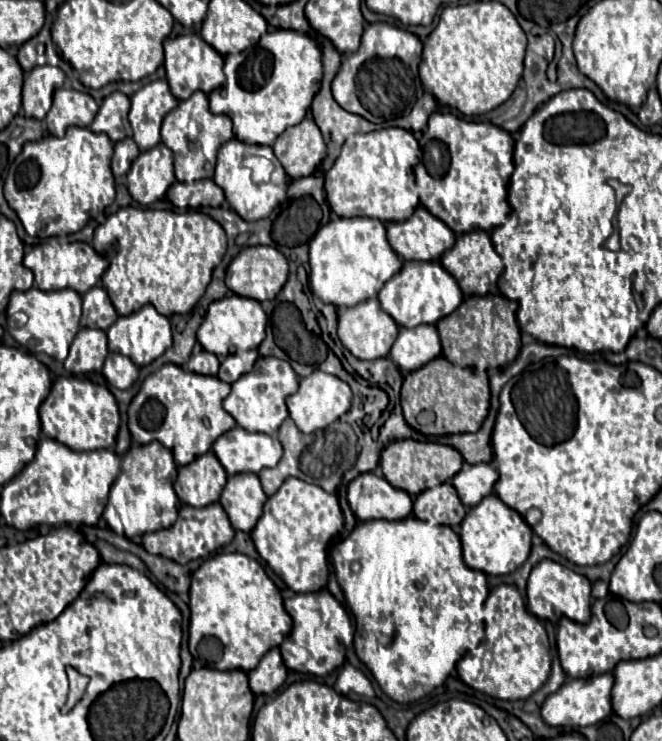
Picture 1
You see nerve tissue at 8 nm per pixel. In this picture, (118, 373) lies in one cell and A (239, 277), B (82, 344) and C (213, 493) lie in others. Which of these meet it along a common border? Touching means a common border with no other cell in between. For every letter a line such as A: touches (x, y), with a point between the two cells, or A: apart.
A: apart
B: touches (104, 361)
C: apart

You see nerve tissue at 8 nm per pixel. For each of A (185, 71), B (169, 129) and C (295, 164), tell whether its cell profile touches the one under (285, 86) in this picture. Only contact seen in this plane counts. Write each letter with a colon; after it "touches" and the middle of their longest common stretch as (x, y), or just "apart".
A: touches (219, 86)
B: touches (220, 114)
C: touches (289, 126)

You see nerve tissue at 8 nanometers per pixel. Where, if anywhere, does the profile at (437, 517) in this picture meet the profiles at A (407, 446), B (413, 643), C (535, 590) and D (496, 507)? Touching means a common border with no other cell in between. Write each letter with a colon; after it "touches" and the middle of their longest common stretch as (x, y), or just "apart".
A: touches (430, 487)
B: touches (434, 524)
C: apart
D: touches (462, 519)

